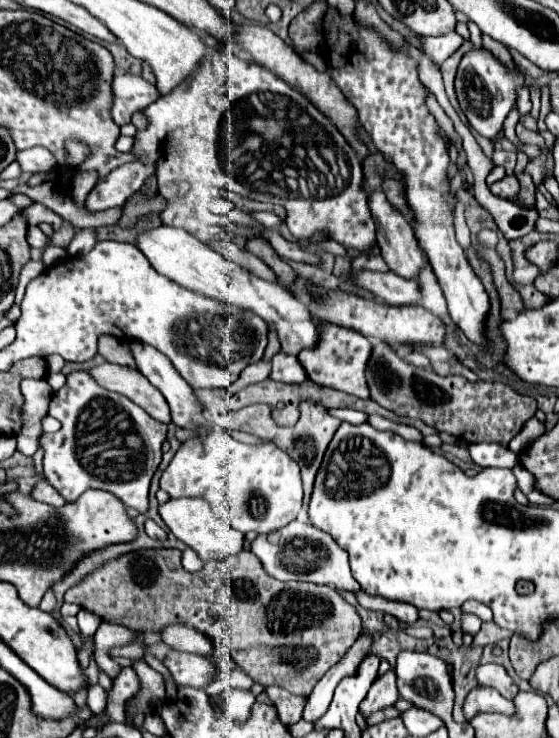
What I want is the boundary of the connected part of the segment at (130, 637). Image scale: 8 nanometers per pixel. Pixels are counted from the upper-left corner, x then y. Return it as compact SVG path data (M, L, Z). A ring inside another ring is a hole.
M103 620L93 638L95 638L95 662L97 662L97 666L101 670L105 670L111 678L117 676L121 666L109 656L109 650L117 648L117 646L133 644L137 640L137 632L127 628L127 626Z

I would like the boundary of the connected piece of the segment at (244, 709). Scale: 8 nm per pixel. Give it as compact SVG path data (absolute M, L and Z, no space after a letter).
M227 688L223 694L223 710L237 722L245 722L249 718L253 704L255 696L249 690Z

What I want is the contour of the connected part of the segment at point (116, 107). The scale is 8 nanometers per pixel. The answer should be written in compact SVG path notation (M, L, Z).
M117 72L113 78L113 120L121 126L127 124L133 116L133 112L143 110L151 102L159 98L159 92L153 84L145 82L141 76L135 74L121 74Z

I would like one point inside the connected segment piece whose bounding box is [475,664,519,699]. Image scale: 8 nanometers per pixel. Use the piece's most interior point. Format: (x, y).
(494, 675)

